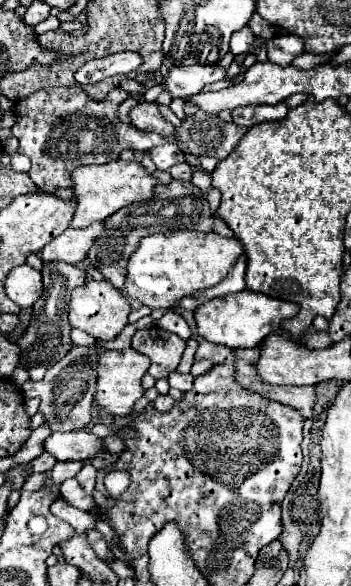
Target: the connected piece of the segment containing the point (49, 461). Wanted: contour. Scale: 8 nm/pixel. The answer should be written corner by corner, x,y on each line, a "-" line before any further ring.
42,453
40,457
36,457
32,461
32,471
34,473
48,473
56,463
56,457
54,455
48,455
48,453

